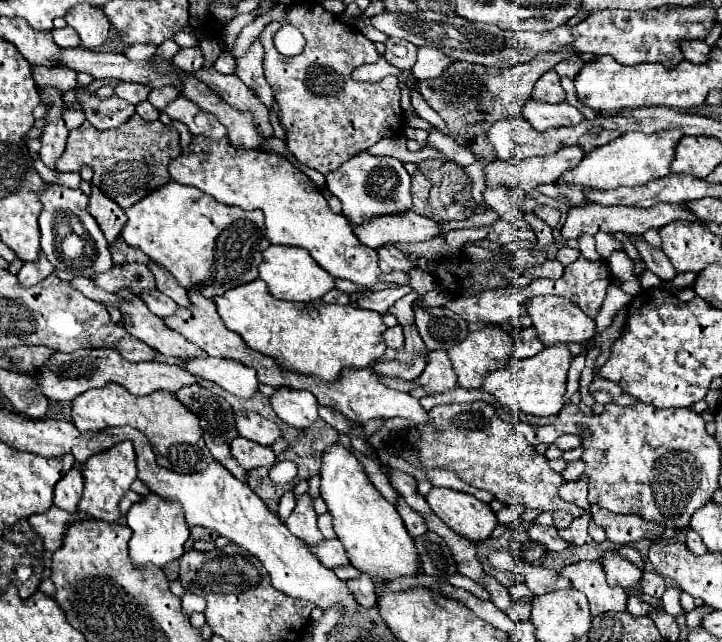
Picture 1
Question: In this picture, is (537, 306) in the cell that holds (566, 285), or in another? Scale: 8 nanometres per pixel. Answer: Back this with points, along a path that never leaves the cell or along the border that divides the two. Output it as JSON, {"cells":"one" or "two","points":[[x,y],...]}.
{"cells":"two","points":[[528,299],[546,295],[566,297],[566,299],[570,299],[572,303],[578,305],[590,319],[595,320]]}

